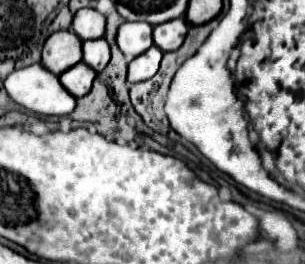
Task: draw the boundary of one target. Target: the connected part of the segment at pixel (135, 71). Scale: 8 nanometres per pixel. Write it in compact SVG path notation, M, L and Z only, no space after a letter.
M156 46L148 48L144 54L140 54L138 58L134 58L128 64L128 82L134 84L134 82L142 82L142 80L152 78L158 72L160 60L162 60L162 52Z

